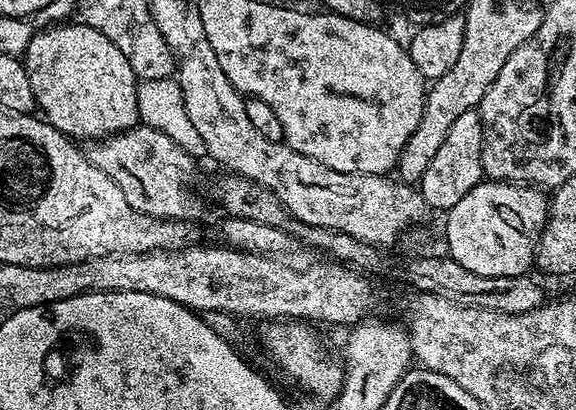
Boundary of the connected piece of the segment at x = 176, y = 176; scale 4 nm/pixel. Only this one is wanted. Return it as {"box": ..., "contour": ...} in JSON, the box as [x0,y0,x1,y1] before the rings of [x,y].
{"box":[85,125,202,221],"contour":[[[141,125],[130,127],[118,135],[91,142],[85,152],[100,173],[108,173],[120,185],[120,193],[124,193],[124,201],[132,209],[157,219],[198,221],[201,217],[202,199],[194,192],[195,156],[162,131]]]}

